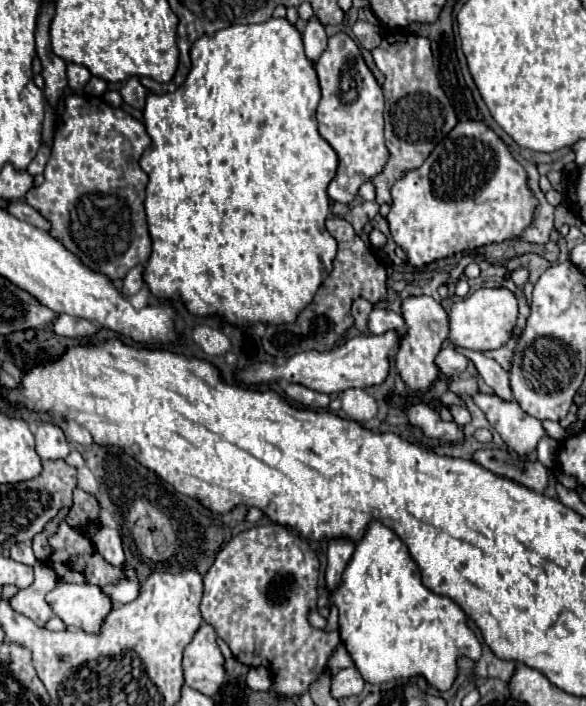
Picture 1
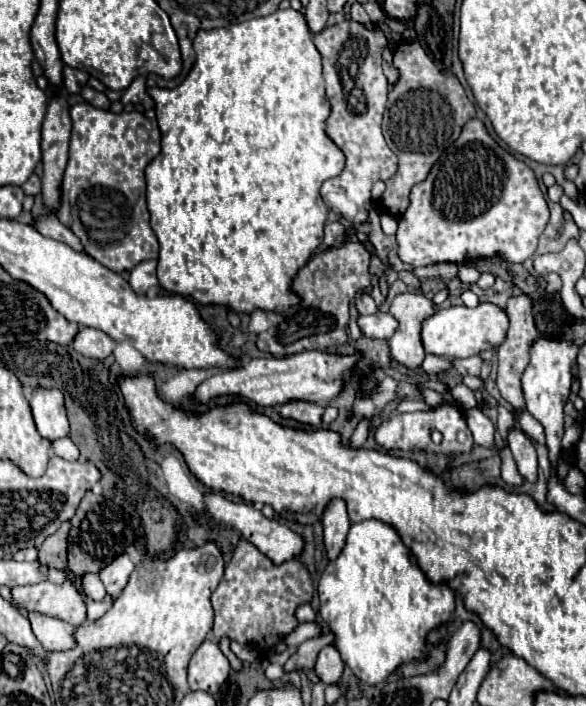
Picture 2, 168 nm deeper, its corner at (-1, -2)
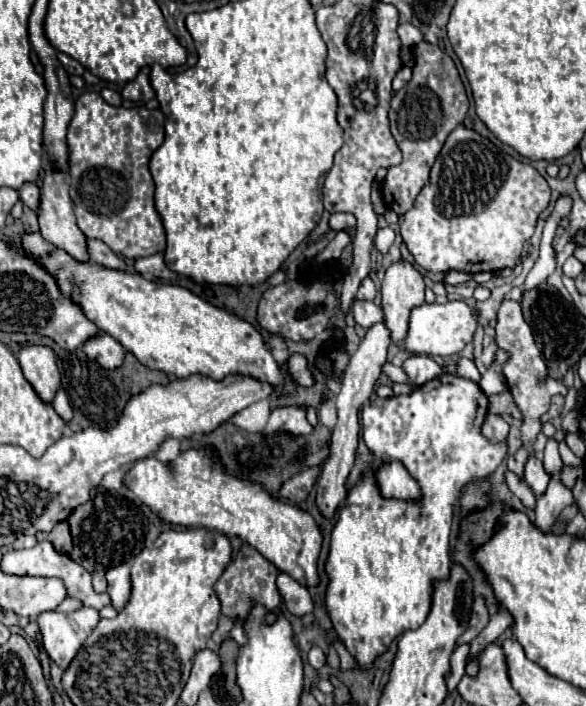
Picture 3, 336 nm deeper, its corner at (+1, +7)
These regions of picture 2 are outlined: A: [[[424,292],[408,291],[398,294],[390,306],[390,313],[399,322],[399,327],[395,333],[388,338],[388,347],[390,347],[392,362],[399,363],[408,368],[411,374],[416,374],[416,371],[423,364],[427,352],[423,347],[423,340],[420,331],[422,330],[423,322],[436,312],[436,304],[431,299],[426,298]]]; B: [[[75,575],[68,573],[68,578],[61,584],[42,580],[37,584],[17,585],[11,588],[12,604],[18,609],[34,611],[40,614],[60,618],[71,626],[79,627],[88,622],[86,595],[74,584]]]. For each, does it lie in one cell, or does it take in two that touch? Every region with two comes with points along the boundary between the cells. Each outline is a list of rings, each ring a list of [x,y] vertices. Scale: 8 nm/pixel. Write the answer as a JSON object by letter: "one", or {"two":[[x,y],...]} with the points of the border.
{"A":"one","B":"one"}

